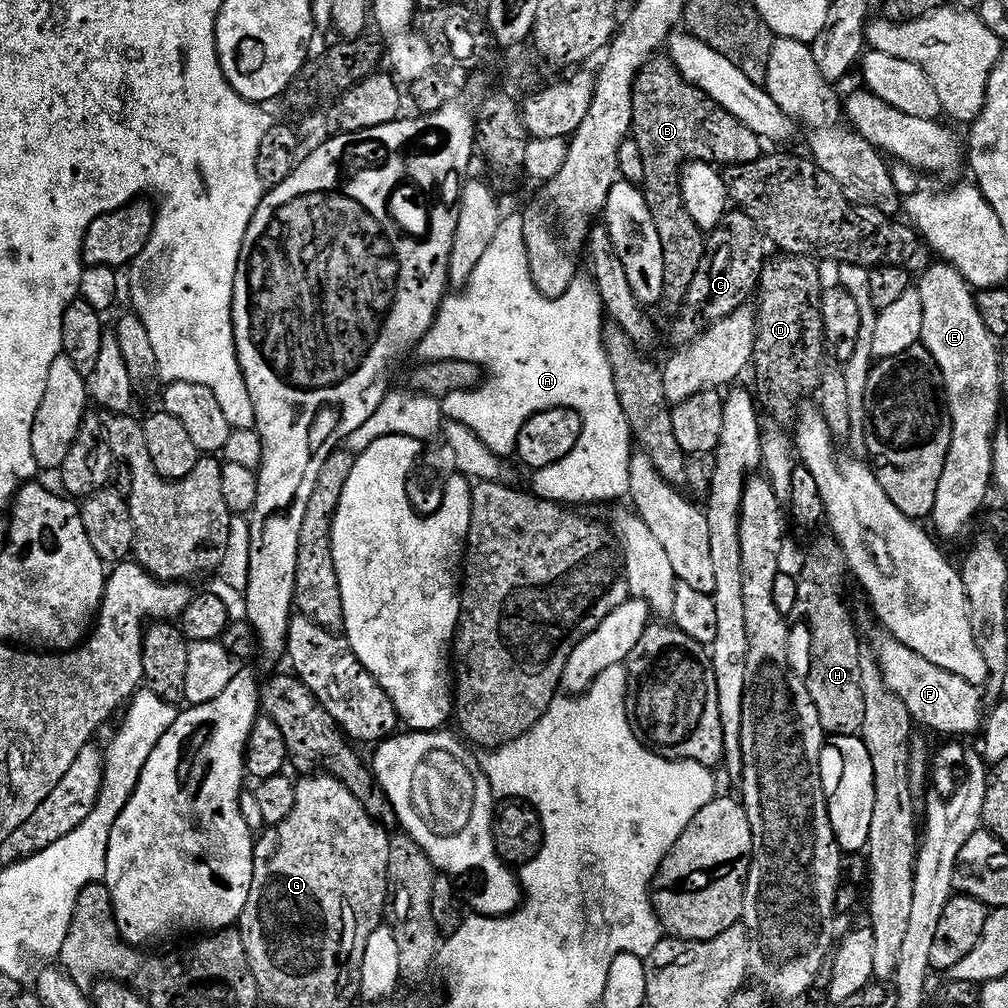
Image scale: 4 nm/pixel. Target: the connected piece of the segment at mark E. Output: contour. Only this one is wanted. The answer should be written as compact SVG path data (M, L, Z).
M943 262L933 263L919 277L920 285L918 291L922 298L922 334L920 335L920 344L925 352L929 352L934 358L934 362L940 368L940 373L944 379L944 394L946 397L946 407L948 409L948 417L952 419L952 441L950 442L950 454L946 454L946 466L942 470L942 482L938 482L938 498L934 498L934 510L930 517L931 523L936 523L936 528L944 536L960 536L968 528L968 523L975 518L980 512L980 507L984 504L984 499L988 496L988 487L993 487L992 478L992 442L998 431L996 423L1000 420L1000 395L1002 389L1000 387L1000 358L1001 349L996 349L997 341L986 330L986 322L982 322L982 316L978 314L978 306L976 305L976 297L971 284L965 280L964 276L952 267L950 264Z

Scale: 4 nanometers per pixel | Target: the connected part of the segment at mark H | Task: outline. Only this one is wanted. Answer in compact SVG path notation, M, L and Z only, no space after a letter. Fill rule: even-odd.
M830 534L820 537L812 546L800 572L797 573L798 597L787 620L808 624L810 628L810 662L804 676L807 692L818 710L825 735L859 735L865 724L865 696L861 684L862 645L858 640L852 616L838 594L848 578L845 554Z

